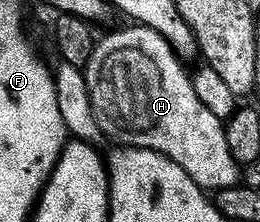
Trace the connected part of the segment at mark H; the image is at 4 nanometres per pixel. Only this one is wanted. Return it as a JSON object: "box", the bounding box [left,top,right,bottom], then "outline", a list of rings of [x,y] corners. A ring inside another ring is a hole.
{"box":[82,26,242,190],"outline":[[[128,26],[132,28],[120,28],[117,32],[108,32],[104,37],[97,39],[92,46],[92,53],[90,54],[90,62],[86,62],[86,66],[82,69],[84,74],[84,85],[88,91],[88,101],[92,107],[94,118],[98,122],[101,133],[110,139],[116,140],[117,145],[127,146],[130,148],[149,148],[158,154],[166,154],[166,158],[170,158],[178,166],[182,166],[182,170],[186,170],[186,174],[192,179],[195,184],[202,190],[219,190],[222,188],[233,187],[241,179],[242,168],[236,163],[236,160],[230,154],[230,150],[226,146],[226,134],[224,133],[224,125],[218,117],[210,114],[210,110],[206,110],[206,106],[202,106],[202,102],[198,102],[198,94],[194,94],[194,86],[192,85],[192,77],[180,65],[177,49],[171,48],[166,42],[166,38],[162,34],[158,34],[152,28],[145,28],[143,26]]]}

